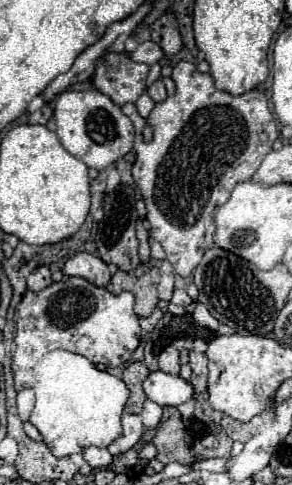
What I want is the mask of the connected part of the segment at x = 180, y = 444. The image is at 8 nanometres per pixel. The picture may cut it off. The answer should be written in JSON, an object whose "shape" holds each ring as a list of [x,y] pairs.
{"shape":[[[164,407],[164,415],[154,433],[150,435],[150,441],[158,449],[156,459],[160,463],[164,465],[170,461],[176,461],[180,465],[192,463],[192,453],[184,441],[184,423],[176,407]]]}

